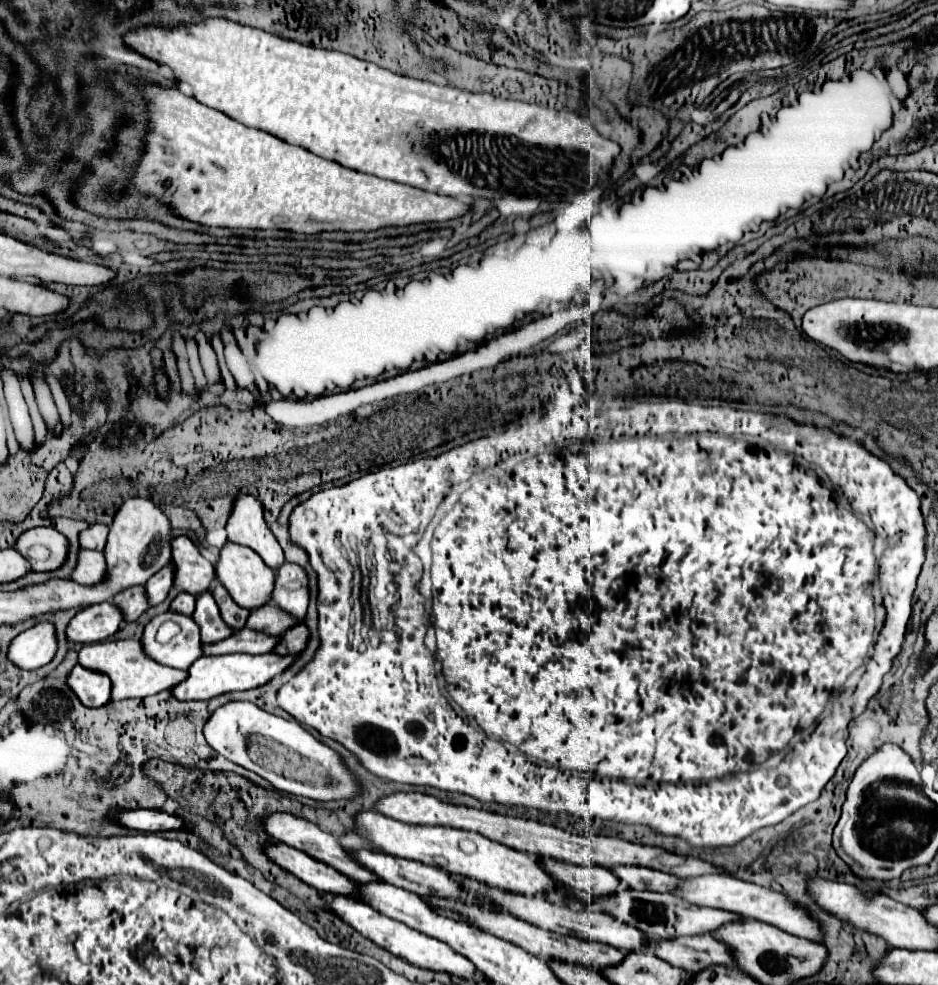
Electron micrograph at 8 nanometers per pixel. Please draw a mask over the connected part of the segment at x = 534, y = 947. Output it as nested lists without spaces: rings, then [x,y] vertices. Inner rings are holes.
[[[425,897],[425,901],[435,907],[435,909],[443,909],[443,911],[457,911],[461,913],[461,917],[473,925],[473,927],[479,927],[483,931],[489,931],[505,941],[511,941],[519,947],[523,947],[525,951],[533,953],[533,955],[541,955],[541,957],[553,957],[553,959],[561,959],[561,961],[567,961],[567,963],[579,963],[579,965],[585,965],[585,967],[611,967],[611,965],[617,965],[625,959],[627,953],[621,953],[619,949],[609,949],[609,945],[601,945],[601,943],[595,943],[595,941],[585,941],[585,939],[577,939],[577,937],[565,937],[565,935],[557,935],[553,931],[545,931],[541,927],[535,927],[523,919],[517,919],[505,911],[501,913],[489,913],[487,909],[481,909],[481,905],[461,905],[459,901],[445,901],[445,897]]]

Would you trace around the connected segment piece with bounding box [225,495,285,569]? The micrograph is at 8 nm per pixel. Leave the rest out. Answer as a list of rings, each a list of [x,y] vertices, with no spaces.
[[[241,495],[227,521],[227,537],[233,543],[251,547],[271,569],[283,565],[283,549],[263,519],[261,503],[251,495]]]

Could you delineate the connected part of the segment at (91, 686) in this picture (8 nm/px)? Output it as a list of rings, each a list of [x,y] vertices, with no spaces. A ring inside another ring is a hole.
[[[81,665],[73,667],[73,671],[67,677],[67,685],[73,689],[73,693],[79,697],[79,701],[85,707],[101,707],[111,699],[109,697],[109,691],[111,691],[109,677],[87,671]]]

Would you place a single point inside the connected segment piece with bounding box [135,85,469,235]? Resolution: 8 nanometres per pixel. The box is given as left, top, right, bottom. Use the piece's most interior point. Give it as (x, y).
(223, 173)

